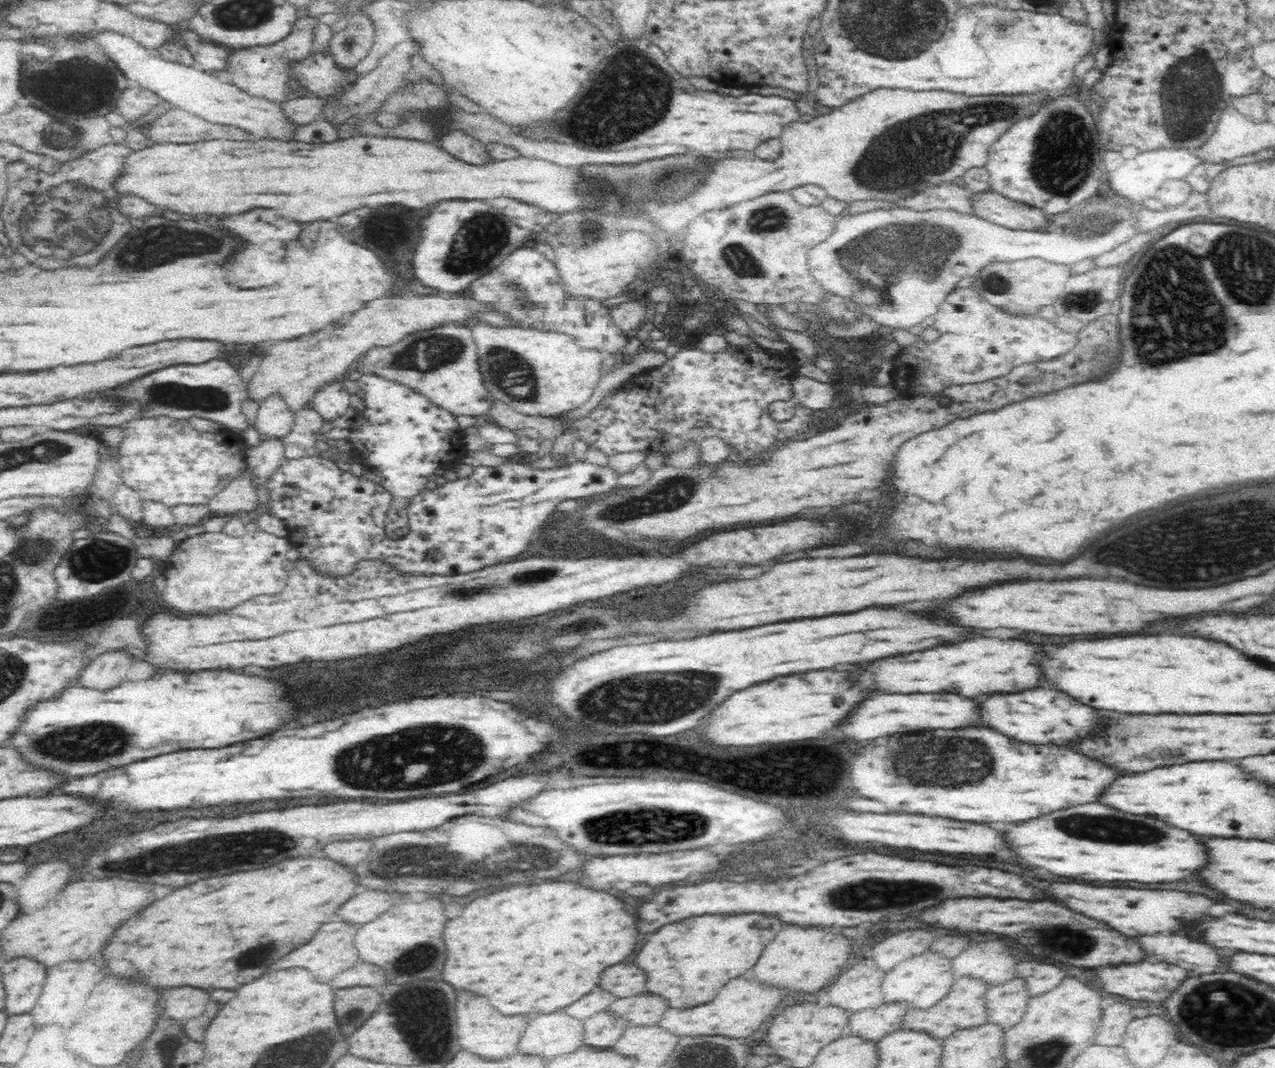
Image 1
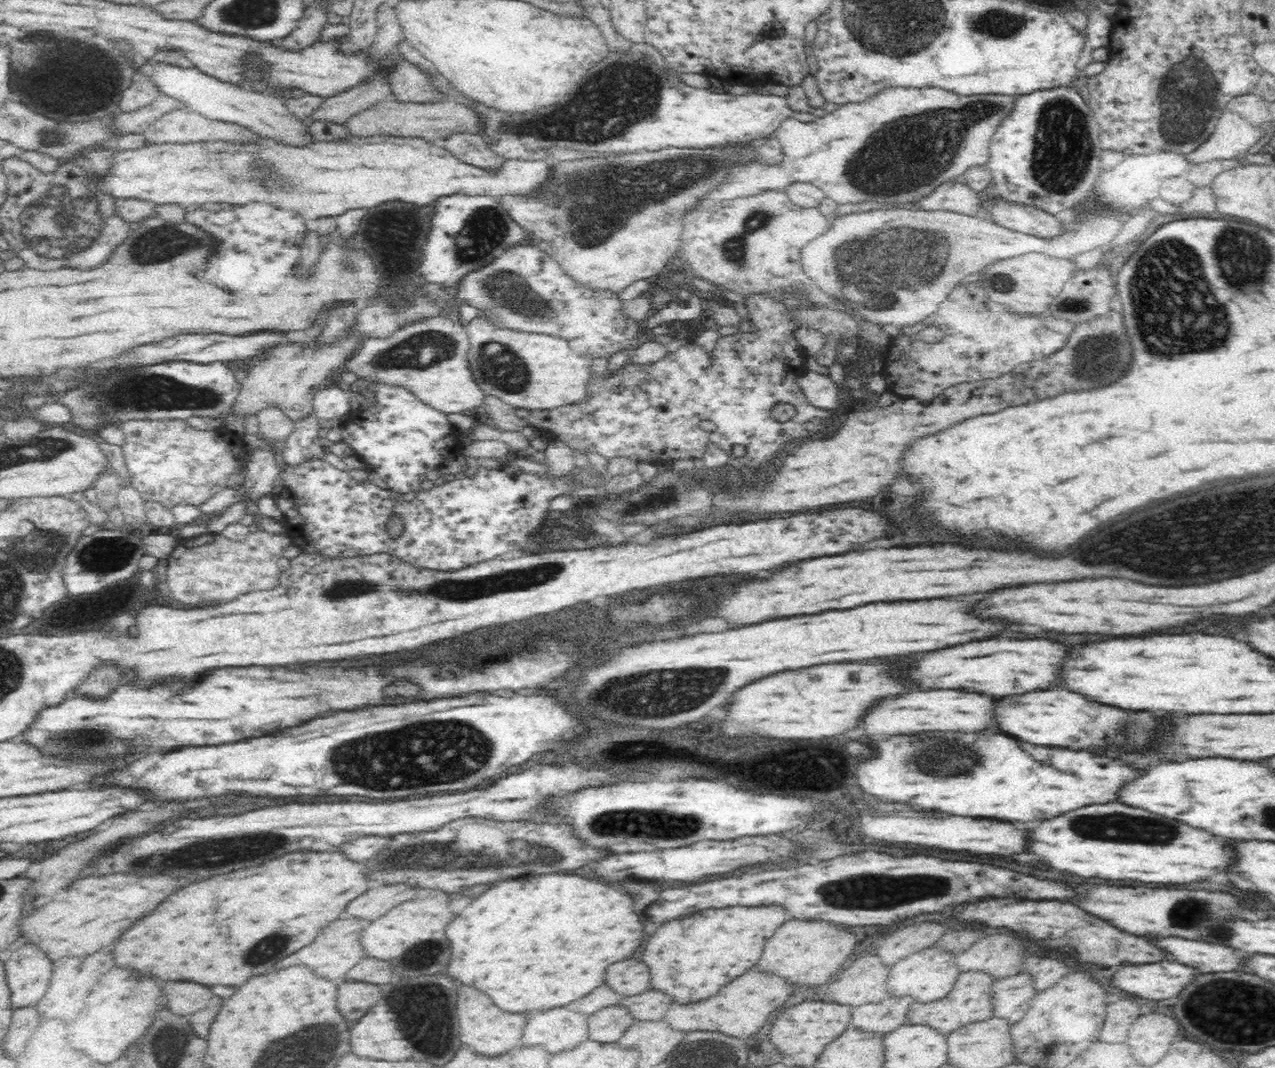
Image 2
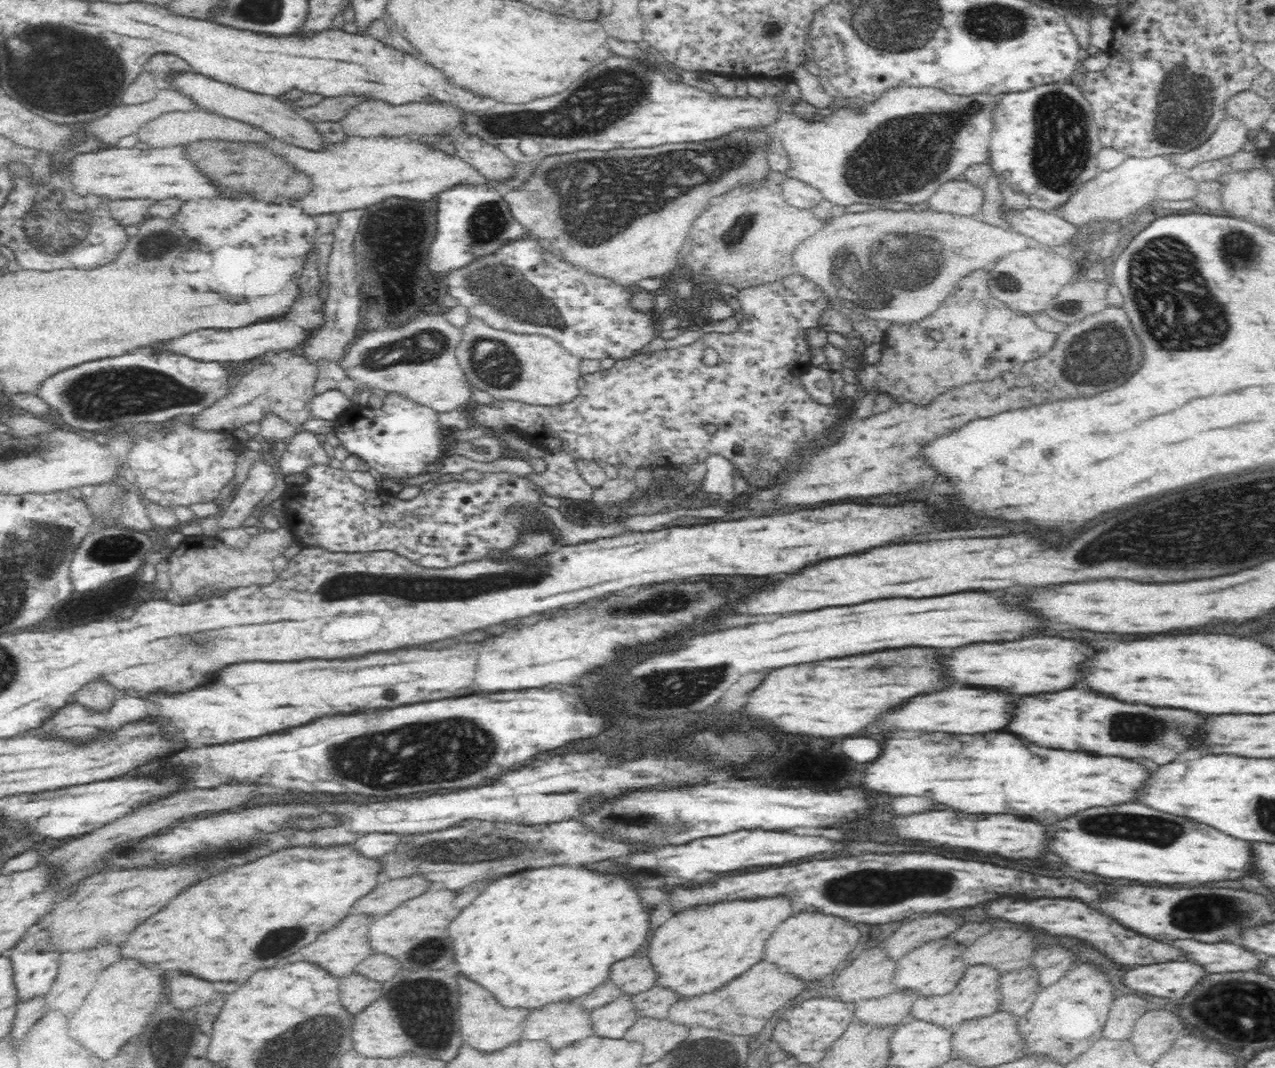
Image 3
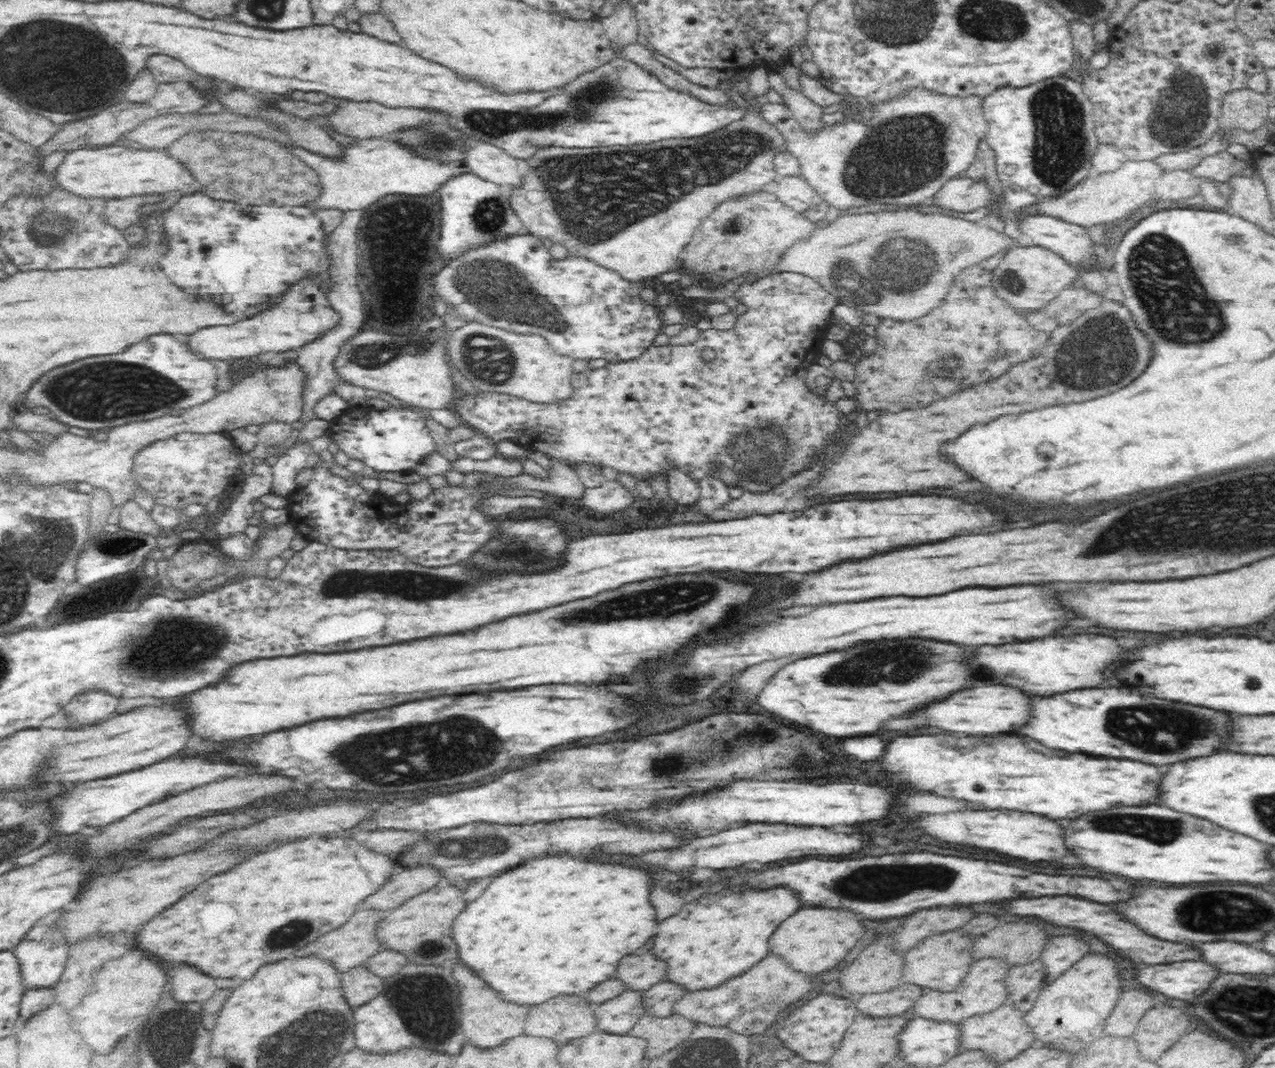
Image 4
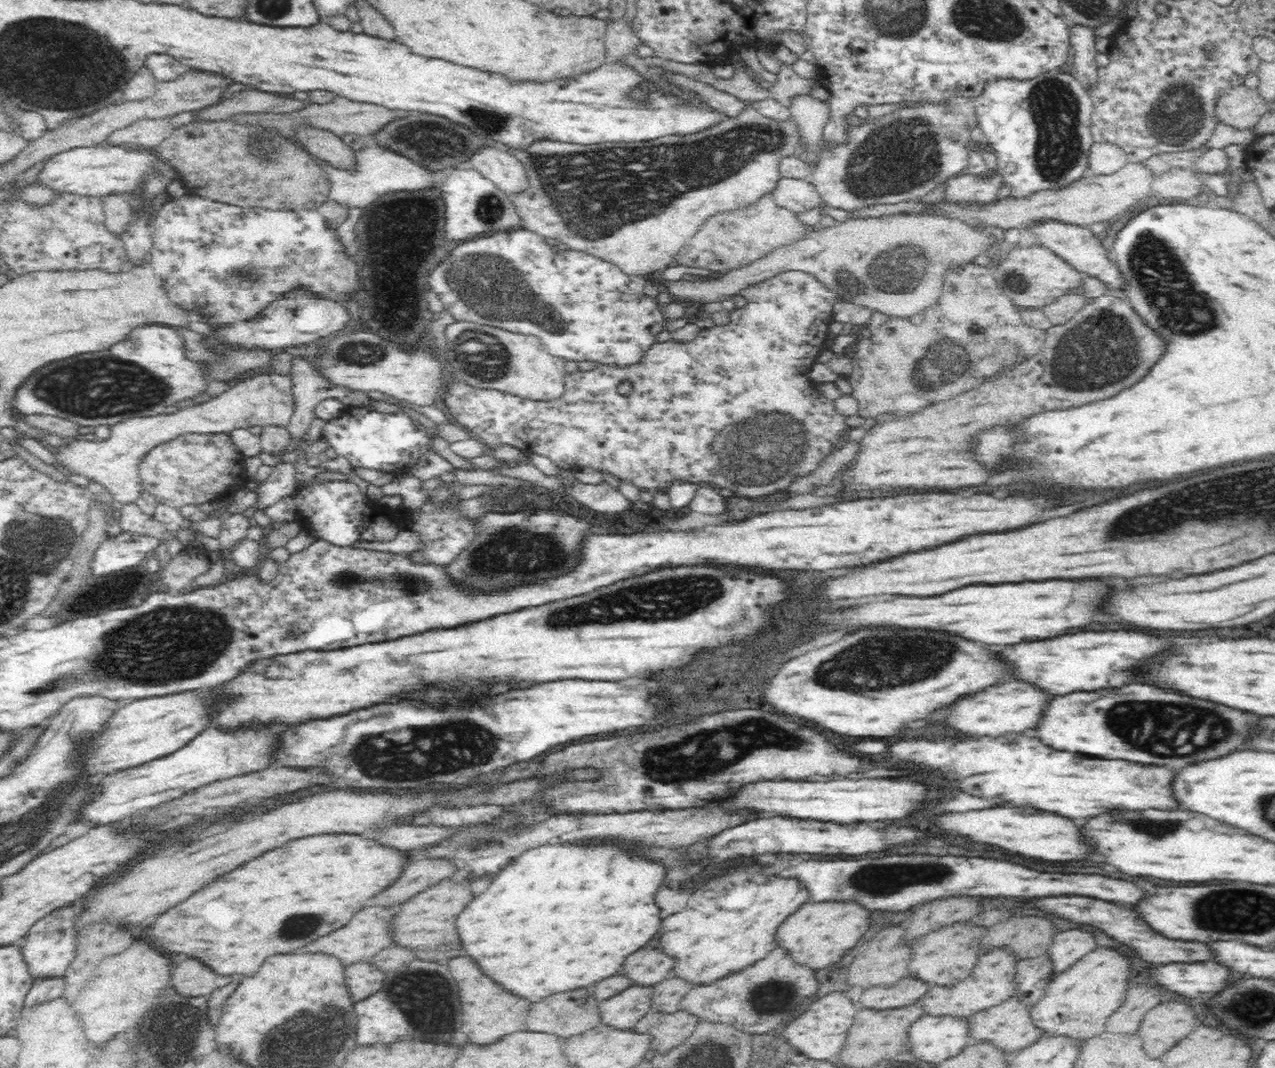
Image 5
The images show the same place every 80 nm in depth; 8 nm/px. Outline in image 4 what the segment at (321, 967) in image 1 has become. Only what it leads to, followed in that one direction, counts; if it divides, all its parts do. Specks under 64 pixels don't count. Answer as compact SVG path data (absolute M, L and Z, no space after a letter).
M364 910L364 912L356 912L348 918L346 924L342 924L340 928L320 936L318 940L314 940L312 944L306 944L304 948L300 948L296 952L296 958L308 958L308 956L316 956L320 960L326 960L330 962L338 972L344 972L344 975L348 973L348 970L353 970L356 966L360 967L360 958L366 960L370 956L374 956L378 950L380 950L380 944L376 942L376 936L374 936L374 928L376 928L376 922L378 922L378 912L376 910Z

